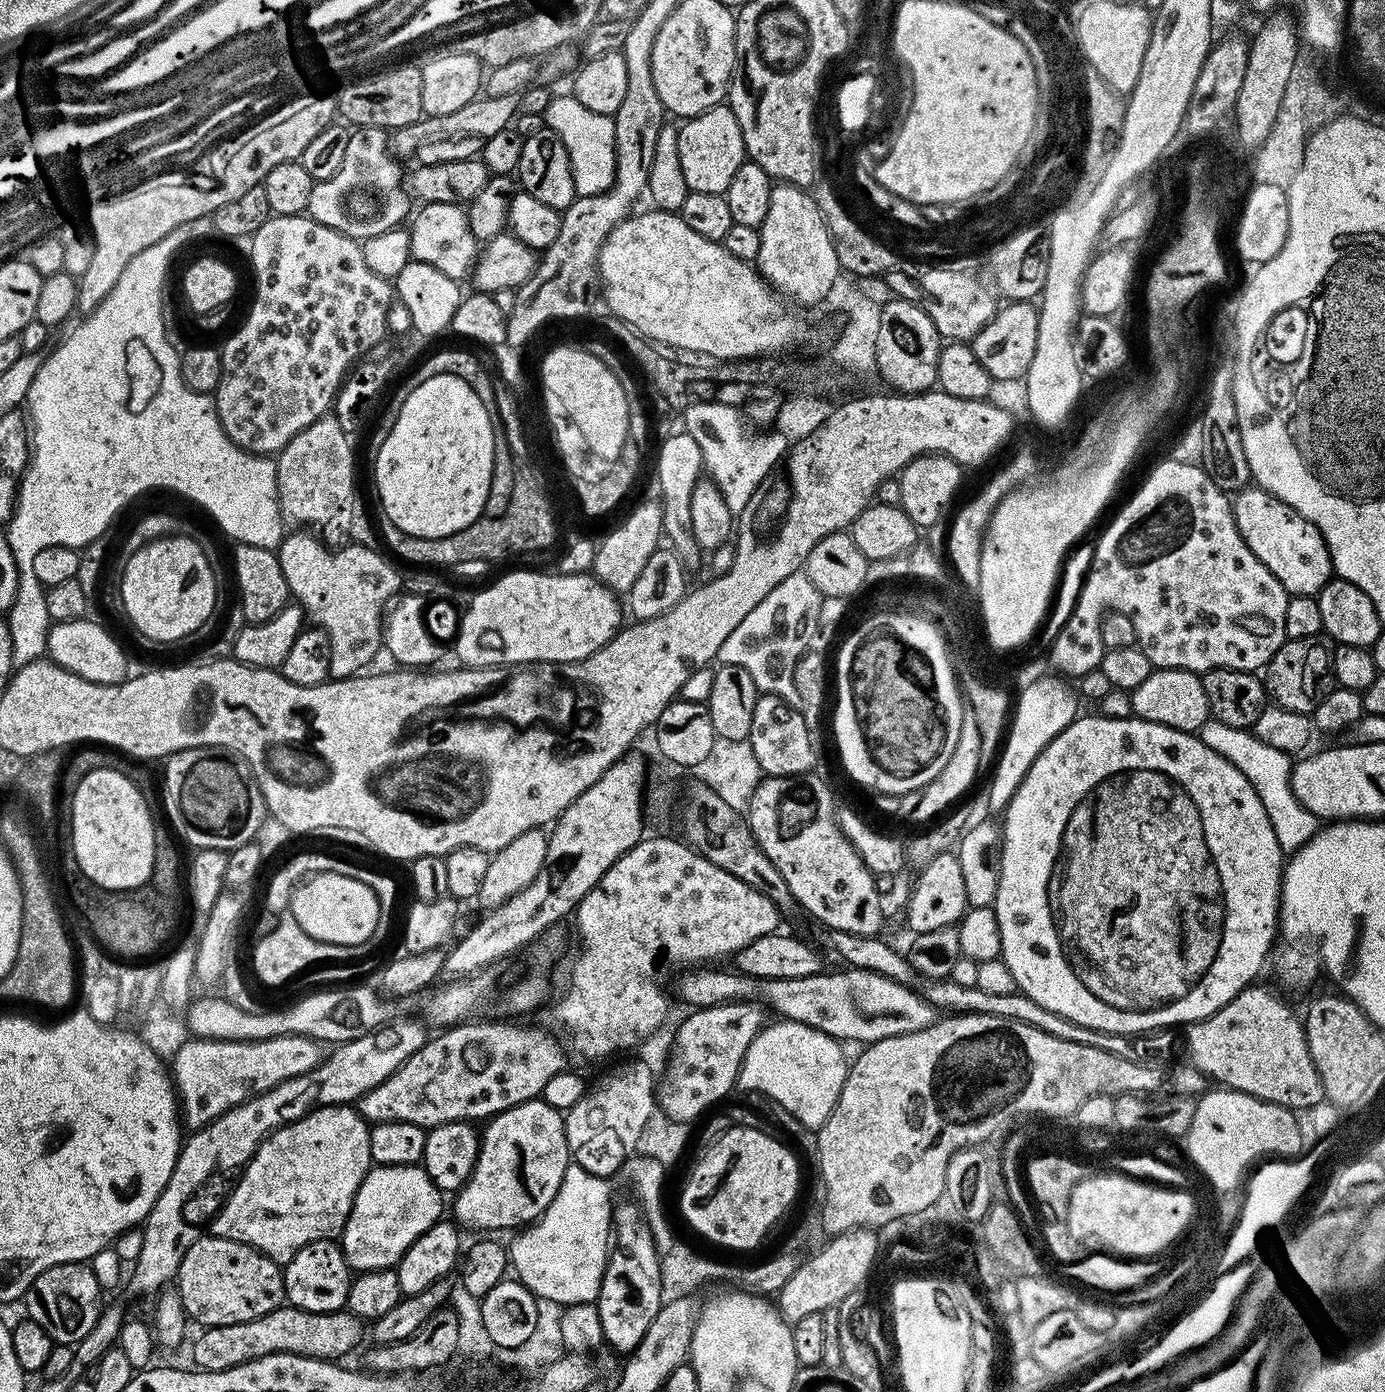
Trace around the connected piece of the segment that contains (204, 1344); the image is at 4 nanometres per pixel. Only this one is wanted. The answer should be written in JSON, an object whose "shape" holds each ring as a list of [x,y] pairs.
{"shape":[[[281,1306],[262,1318],[254,1318],[250,1322],[238,1322],[234,1326],[218,1326],[217,1328],[204,1328],[201,1336],[197,1338],[196,1345],[192,1348],[191,1363],[197,1369],[205,1372],[221,1372],[230,1370],[239,1364],[245,1364],[251,1360],[257,1360],[270,1354],[298,1354],[309,1356],[315,1360],[339,1361],[340,1356],[352,1352],[360,1344],[360,1339],[365,1339],[366,1324],[359,1320],[353,1312],[341,1310],[339,1312],[311,1312],[291,1306]]]}

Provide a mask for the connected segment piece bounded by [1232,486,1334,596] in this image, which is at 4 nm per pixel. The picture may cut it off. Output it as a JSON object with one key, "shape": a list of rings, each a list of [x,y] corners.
{"shape":[[[1241,488],[1232,500],[1232,517],[1244,544],[1270,570],[1284,591],[1294,596],[1316,596],[1333,579],[1332,559],[1320,531],[1295,510],[1270,495],[1265,488]]]}

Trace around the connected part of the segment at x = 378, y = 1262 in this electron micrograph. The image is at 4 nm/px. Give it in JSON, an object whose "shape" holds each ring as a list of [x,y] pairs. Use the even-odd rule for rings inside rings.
{"shape":[[[381,1164],[369,1168],[338,1243],[353,1273],[395,1269],[400,1259],[445,1215],[444,1200],[439,1188],[420,1166],[395,1168]]]}

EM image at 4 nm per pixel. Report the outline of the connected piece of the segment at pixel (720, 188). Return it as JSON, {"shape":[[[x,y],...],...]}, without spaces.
{"shape":[[[727,106],[711,108],[701,116],[685,119],[679,129],[678,159],[682,162],[682,174],[686,177],[688,190],[702,194],[724,193],[734,174],[738,174],[738,166],[746,162],[742,130],[732,109]]]}

